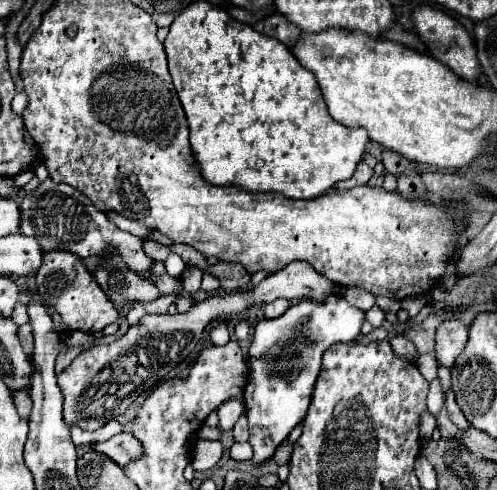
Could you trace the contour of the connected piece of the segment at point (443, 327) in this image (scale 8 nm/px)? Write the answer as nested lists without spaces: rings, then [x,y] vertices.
[[[446,320],[436,330],[436,360],[450,368],[468,342],[468,326],[460,320]]]

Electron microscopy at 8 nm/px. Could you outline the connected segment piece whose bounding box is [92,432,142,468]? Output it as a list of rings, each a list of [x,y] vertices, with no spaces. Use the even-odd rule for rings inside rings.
[[[120,432],[116,436],[112,436],[106,442],[96,442],[92,444],[92,450],[106,454],[110,460],[114,460],[118,466],[126,466],[130,460],[142,456],[142,446],[138,444],[138,440],[132,438],[132,434],[128,432]]]

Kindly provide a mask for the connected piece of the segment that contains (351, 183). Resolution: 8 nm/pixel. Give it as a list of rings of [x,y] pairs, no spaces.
[[[366,156],[366,158],[358,164],[354,176],[348,178],[348,180],[344,180],[344,182],[338,182],[336,188],[354,188],[354,186],[364,186],[364,184],[368,184],[368,180],[370,180],[372,174],[374,174],[374,166],[376,166],[376,158],[374,158],[374,156]]]

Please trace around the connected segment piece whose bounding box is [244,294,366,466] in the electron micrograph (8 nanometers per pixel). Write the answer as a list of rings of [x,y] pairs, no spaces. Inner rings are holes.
[[[332,294],[324,304],[304,300],[290,306],[282,316],[260,320],[248,346],[248,382],[244,388],[246,418],[250,428],[250,444],[254,448],[252,462],[262,466],[276,448],[298,426],[310,406],[312,390],[320,372],[322,354],[336,342],[350,344],[362,334],[364,312],[346,302],[344,296]],[[260,356],[266,368],[260,368]]]

